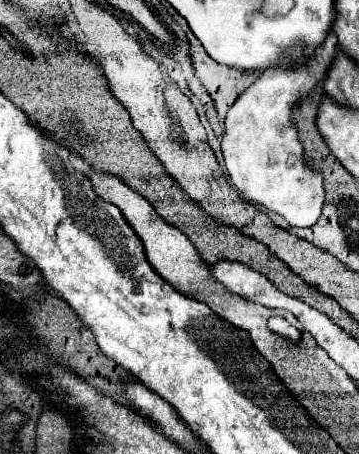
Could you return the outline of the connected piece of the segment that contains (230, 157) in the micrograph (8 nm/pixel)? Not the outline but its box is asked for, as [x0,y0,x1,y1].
[221,32,337,226]

